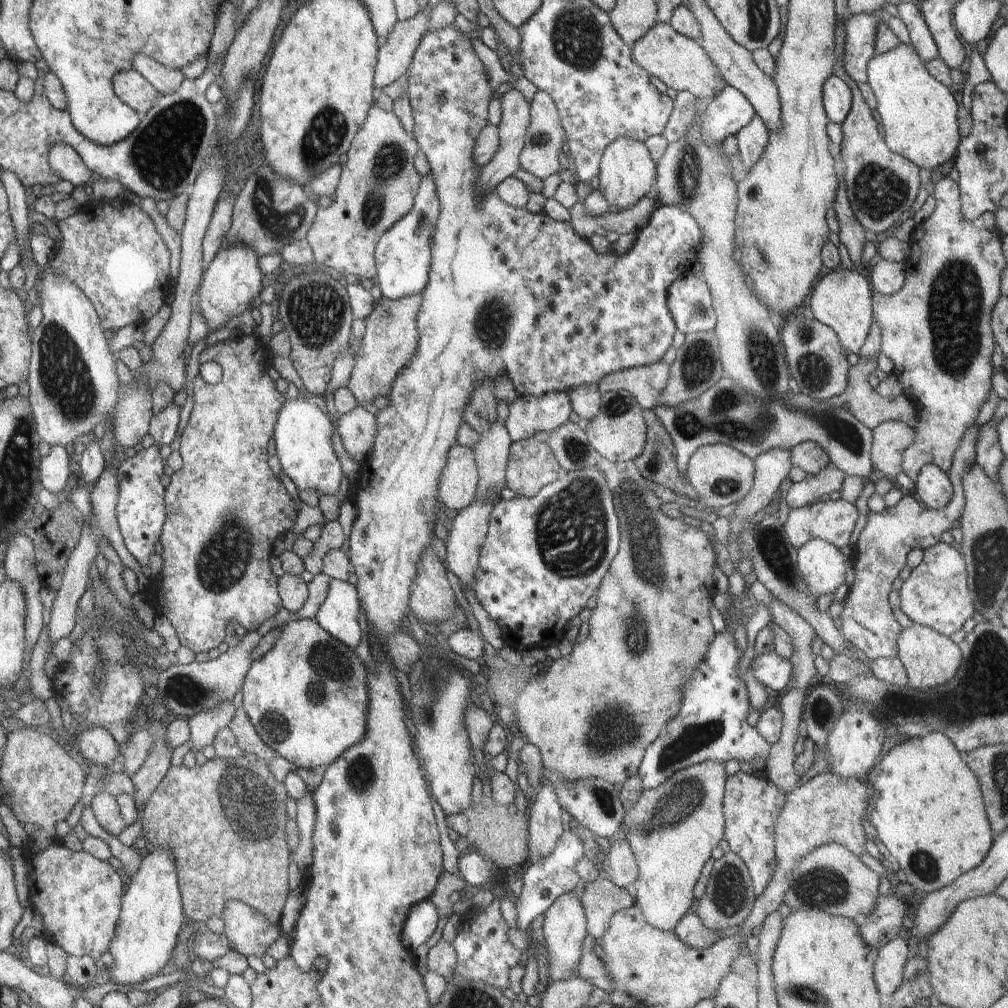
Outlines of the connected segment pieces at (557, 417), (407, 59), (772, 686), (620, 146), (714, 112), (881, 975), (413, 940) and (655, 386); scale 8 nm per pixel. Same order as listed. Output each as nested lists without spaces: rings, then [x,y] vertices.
[[[557,391],[541,396],[520,395],[509,405],[509,410],[505,428],[512,443],[531,439],[538,432],[558,429],[573,411],[568,396]]]
[[[427,4],[424,10],[419,9],[414,18],[394,24],[394,28],[390,30],[390,36],[385,39],[377,52],[373,80],[377,92],[402,79],[409,72],[414,52],[428,30],[432,10],[434,8]]]
[[[775,651],[757,656],[753,661],[753,676],[770,692],[789,690],[794,679],[794,666],[789,659],[781,658]]]
[[[622,136],[610,142],[602,154],[598,190],[603,194],[609,206],[616,206],[619,210],[632,208],[638,200],[642,200],[651,192],[656,175],[657,165],[652,160],[648,148],[644,146],[644,142]]]
[[[726,83],[702,114],[702,142],[712,148],[746,128],[754,116],[756,112],[748,99]]]
[[[895,937],[877,952],[873,965],[874,981],[879,994],[894,995],[903,982],[903,969],[907,964],[909,942]]]
[[[429,899],[414,904],[403,925],[402,943],[414,952],[436,932],[439,918],[435,905]]]
[[[664,362],[633,367],[605,375],[599,382],[599,392],[629,391],[642,410],[653,410],[669,380],[669,367]]]

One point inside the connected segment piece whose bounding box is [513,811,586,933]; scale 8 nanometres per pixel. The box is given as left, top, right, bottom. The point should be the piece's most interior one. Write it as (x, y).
(545, 881)

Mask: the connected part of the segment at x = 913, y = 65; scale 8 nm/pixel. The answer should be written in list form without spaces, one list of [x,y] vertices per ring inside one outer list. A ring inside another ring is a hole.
[[[900,43],[897,48],[876,54],[868,62],[866,74],[876,96],[882,134],[892,152],[906,157],[919,168],[931,171],[954,159],[961,140],[958,104],[950,89],[926,70],[911,45]]]

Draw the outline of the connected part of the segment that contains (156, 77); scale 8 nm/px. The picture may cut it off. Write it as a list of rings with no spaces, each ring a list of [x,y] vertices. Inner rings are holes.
[[[138,54],[132,60],[133,69],[139,72],[160,95],[171,95],[178,92],[180,85],[184,82],[181,70],[172,70],[162,66],[159,62],[152,60],[149,56]]]

